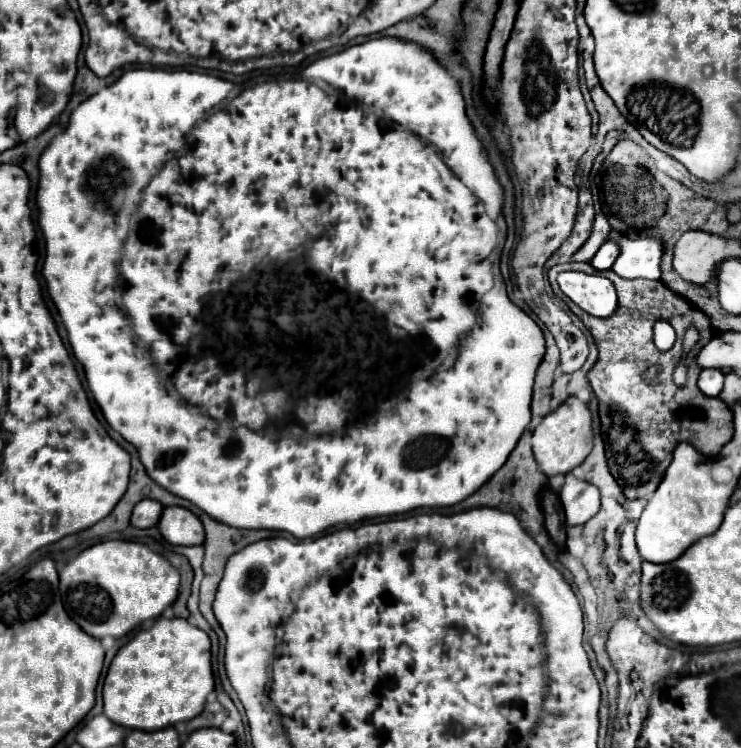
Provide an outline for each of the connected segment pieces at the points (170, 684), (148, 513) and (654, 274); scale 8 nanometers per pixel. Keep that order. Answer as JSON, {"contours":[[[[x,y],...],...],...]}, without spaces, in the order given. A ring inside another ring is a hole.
{"contours":[[[[160,616],[150,628],[138,630],[114,656],[102,688],[104,714],[126,729],[160,730],[198,716],[212,690],[208,634],[184,618]]],[[[142,500],[134,506],[134,512],[132,512],[132,526],[136,528],[152,528],[158,524],[158,518],[162,514],[164,506],[156,500]]],[[[614,236],[620,244],[620,256],[612,270],[622,278],[650,278],[660,280],[662,244],[652,238],[630,240],[626,236]]]]}

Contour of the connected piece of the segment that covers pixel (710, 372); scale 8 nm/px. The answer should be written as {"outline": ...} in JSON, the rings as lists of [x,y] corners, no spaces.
{"outline":[[[708,368],[708,370],[702,370],[702,374],[698,378],[698,388],[706,396],[718,396],[722,390],[722,382],[724,382],[724,374],[720,370]]]}

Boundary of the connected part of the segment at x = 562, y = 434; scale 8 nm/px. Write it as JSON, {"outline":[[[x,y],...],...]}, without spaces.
{"outline":[[[570,396],[558,410],[544,416],[540,426],[534,430],[534,436],[532,436],[534,458],[538,462],[538,468],[546,476],[568,474],[572,468],[582,464],[592,450],[592,442],[594,442],[592,412],[590,412],[588,404],[584,404],[576,396]]]}

